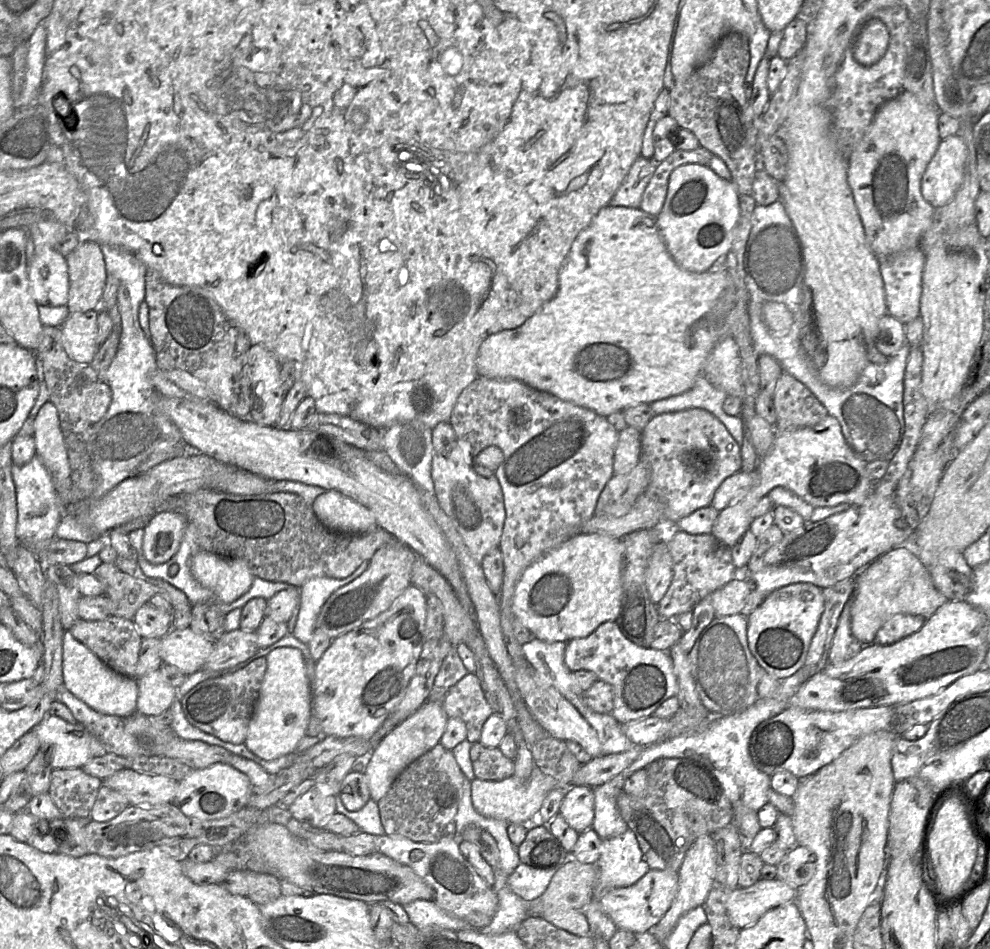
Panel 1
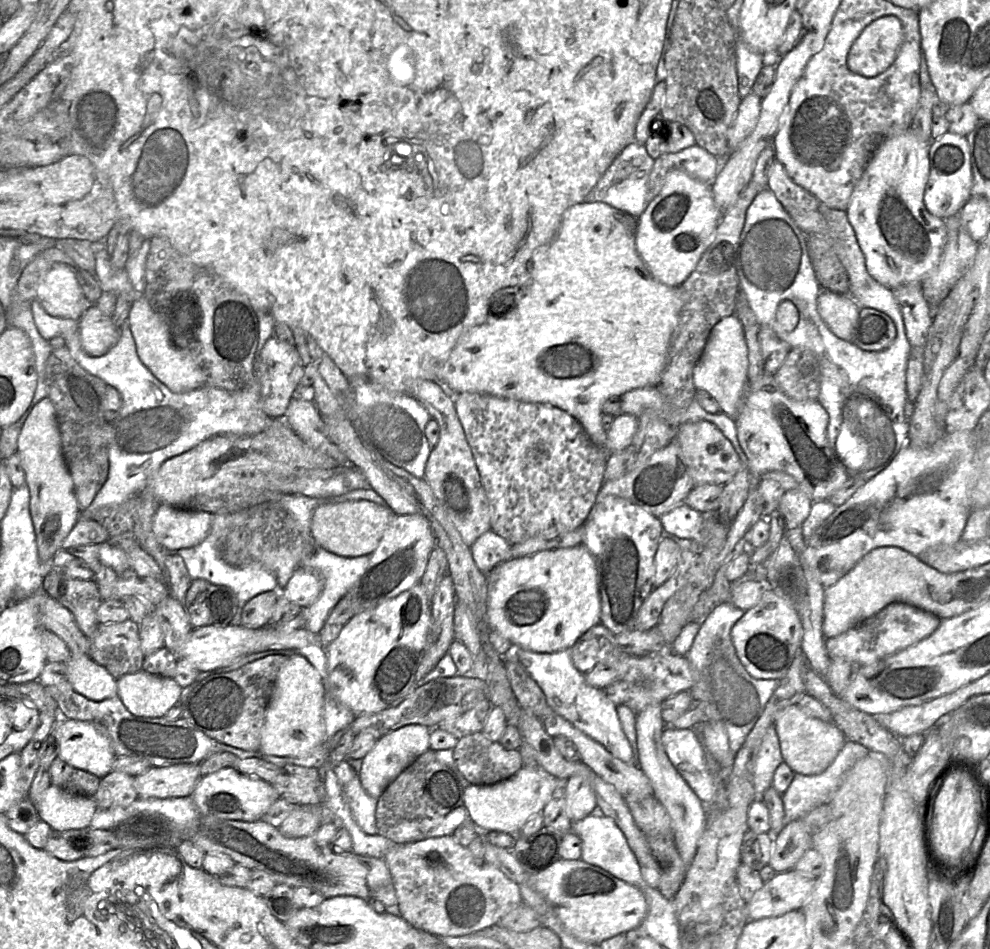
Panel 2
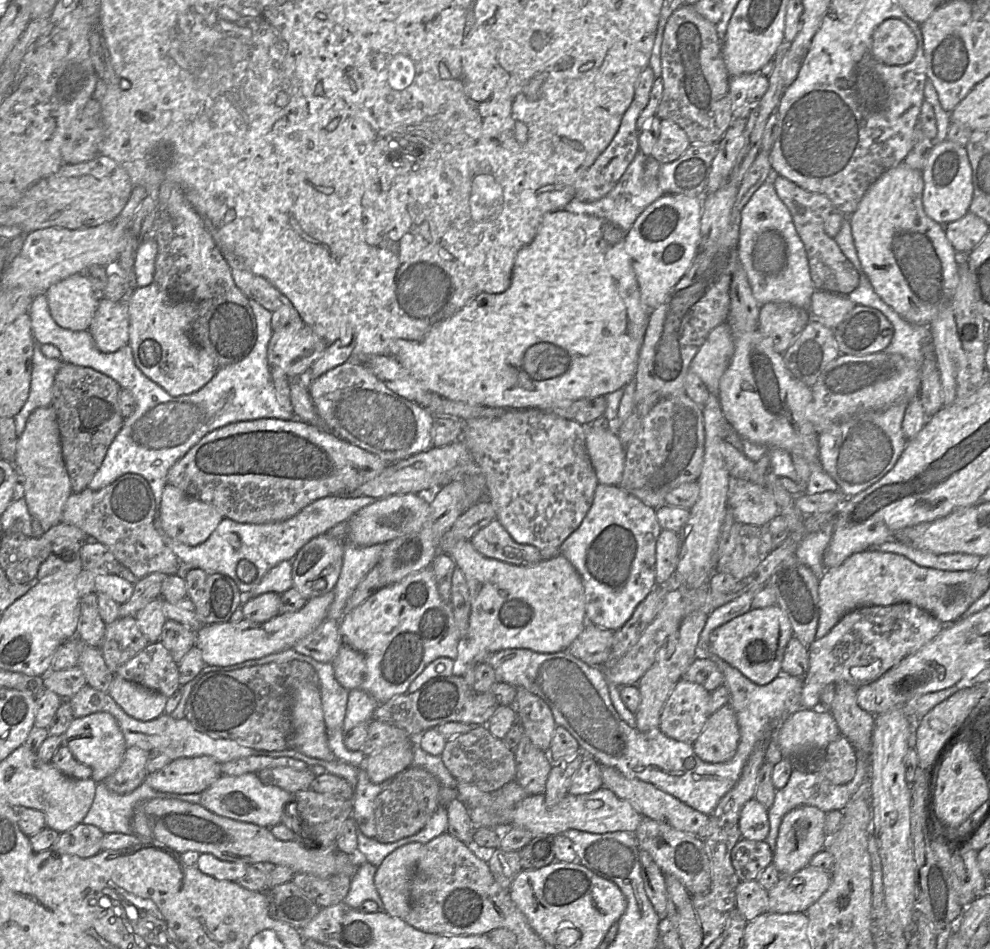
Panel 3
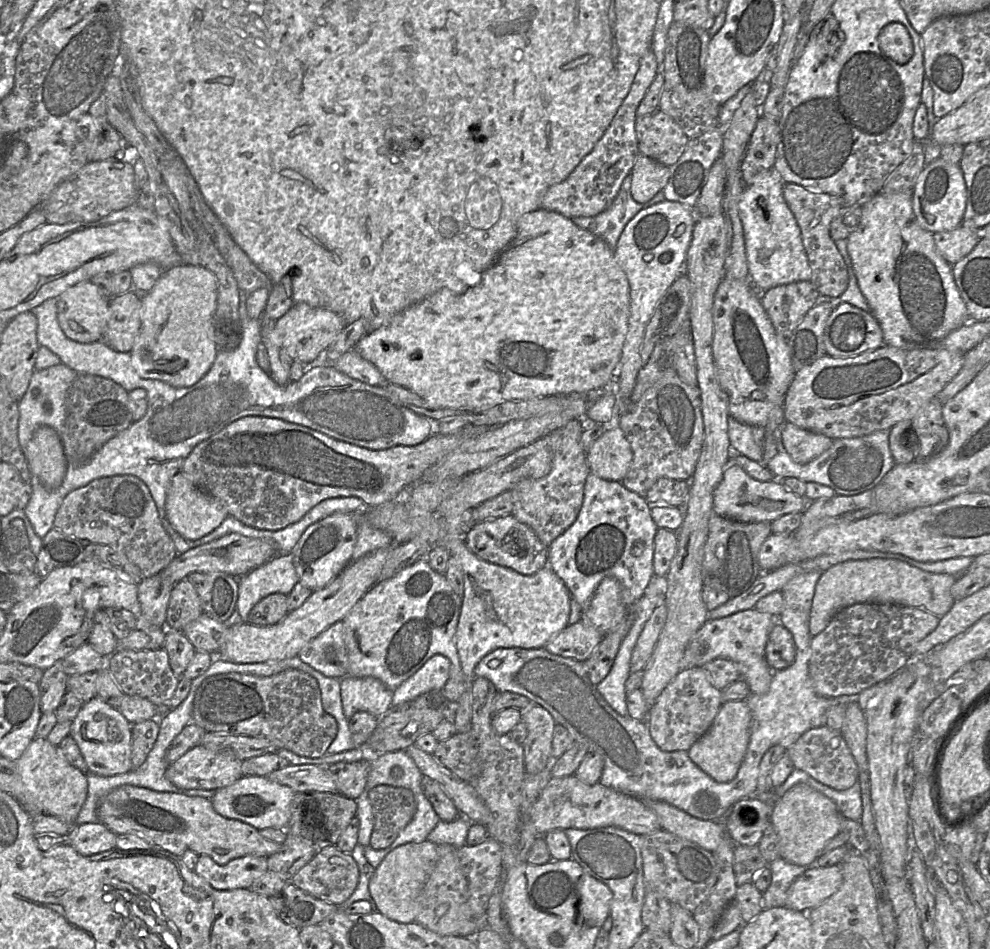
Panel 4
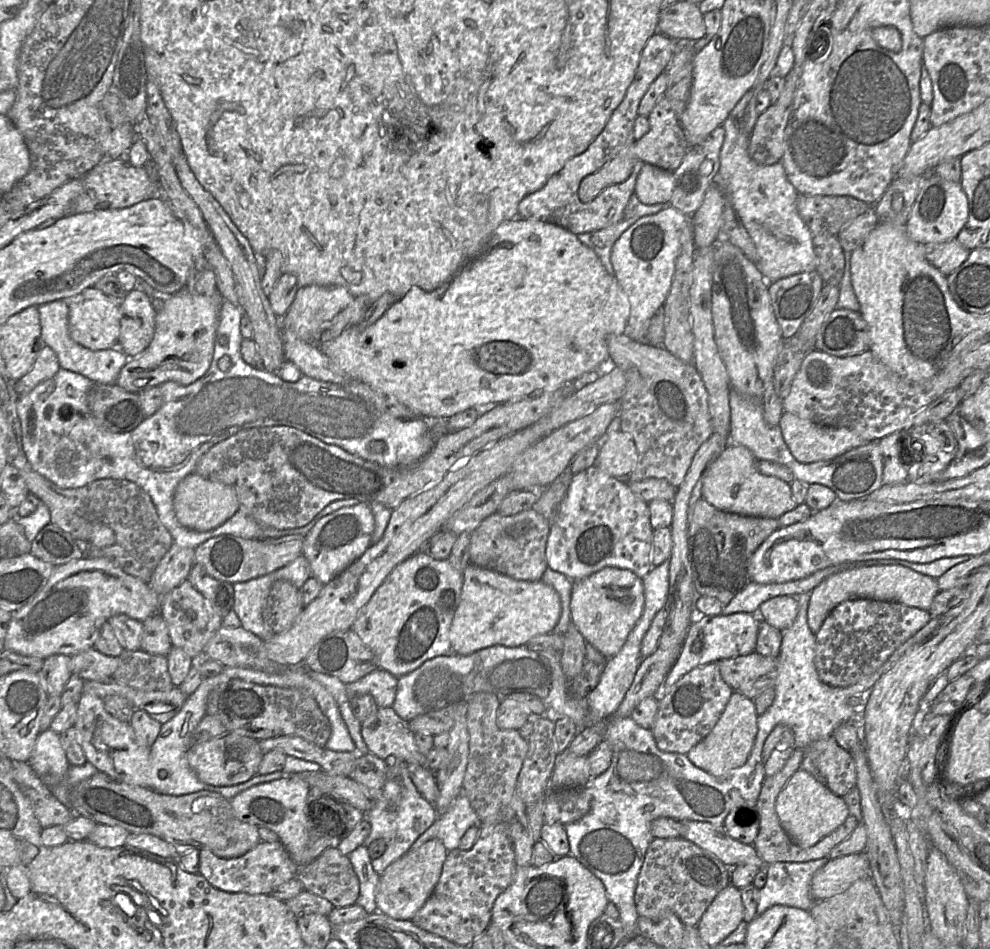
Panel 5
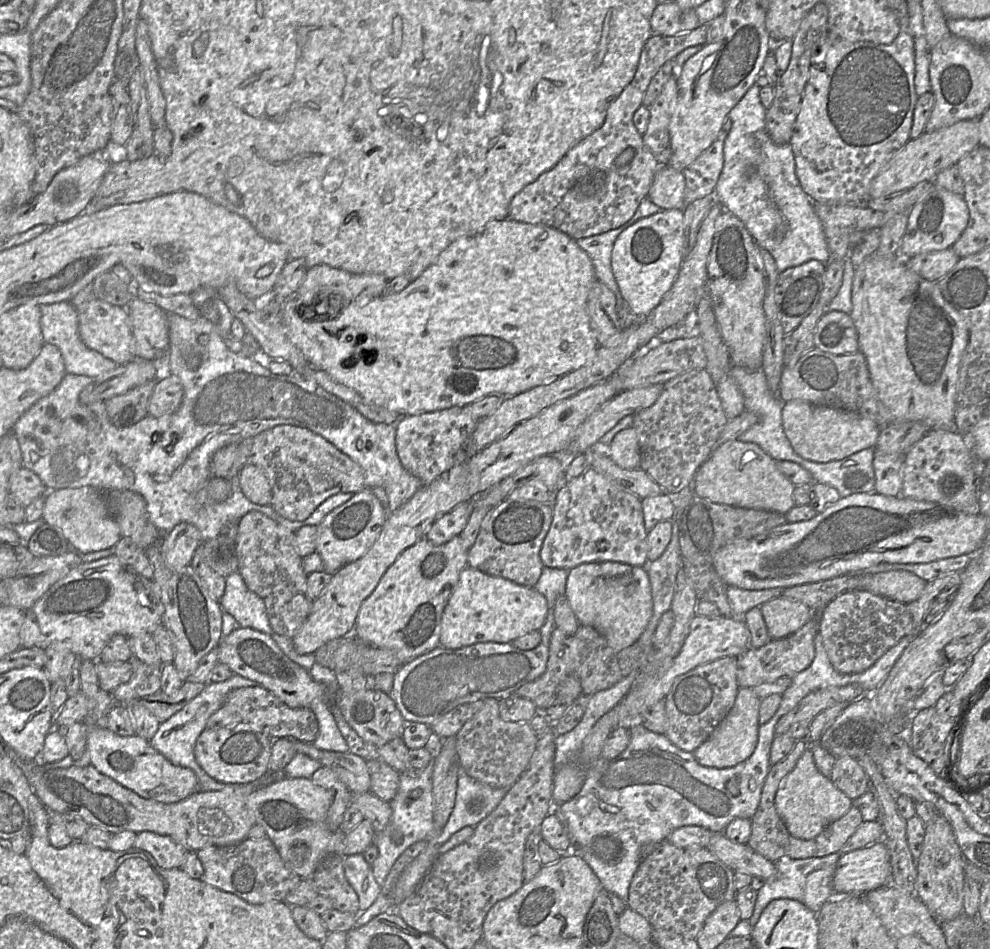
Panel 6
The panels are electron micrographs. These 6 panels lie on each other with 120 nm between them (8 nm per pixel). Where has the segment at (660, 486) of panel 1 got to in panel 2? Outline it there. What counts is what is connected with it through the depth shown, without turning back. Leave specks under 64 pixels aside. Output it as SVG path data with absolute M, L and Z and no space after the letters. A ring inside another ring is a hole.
M697 421L680 425L677 428L674 440L681 450L683 461L694 482L694 486L727 484L743 468L743 464L731 442L710 422Z

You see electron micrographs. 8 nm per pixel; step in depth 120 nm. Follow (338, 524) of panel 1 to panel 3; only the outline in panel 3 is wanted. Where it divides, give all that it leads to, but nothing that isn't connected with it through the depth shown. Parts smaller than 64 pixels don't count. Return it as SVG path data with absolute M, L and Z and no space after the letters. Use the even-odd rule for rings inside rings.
M416 494L391 495L364 506L348 519L346 541L357 546L385 544L406 534L418 532L430 517L430 504Z

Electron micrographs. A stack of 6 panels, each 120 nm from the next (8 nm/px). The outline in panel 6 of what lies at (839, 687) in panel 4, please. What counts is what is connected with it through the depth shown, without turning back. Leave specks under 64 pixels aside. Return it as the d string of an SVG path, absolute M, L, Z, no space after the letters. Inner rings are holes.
M853 590L838 595L819 613L818 634L835 670L854 674L870 668L888 649L912 634L912 619L906 604Z

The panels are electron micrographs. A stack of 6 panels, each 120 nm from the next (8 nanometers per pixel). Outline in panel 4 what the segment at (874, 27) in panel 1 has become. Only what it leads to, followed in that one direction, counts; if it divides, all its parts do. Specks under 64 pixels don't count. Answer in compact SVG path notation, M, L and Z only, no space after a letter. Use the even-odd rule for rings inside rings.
M890 22L879 32L881 49L895 62L904 64L913 55L913 43L908 30L902 23Z

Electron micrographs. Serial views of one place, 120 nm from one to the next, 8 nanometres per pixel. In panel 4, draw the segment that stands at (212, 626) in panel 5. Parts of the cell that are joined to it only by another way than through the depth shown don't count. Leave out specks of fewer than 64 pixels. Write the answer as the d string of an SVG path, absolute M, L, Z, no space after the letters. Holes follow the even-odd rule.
M187 579L176 583L171 591L170 599L166 613L165 627L174 630L183 631L184 627L196 620L203 613L199 596Z

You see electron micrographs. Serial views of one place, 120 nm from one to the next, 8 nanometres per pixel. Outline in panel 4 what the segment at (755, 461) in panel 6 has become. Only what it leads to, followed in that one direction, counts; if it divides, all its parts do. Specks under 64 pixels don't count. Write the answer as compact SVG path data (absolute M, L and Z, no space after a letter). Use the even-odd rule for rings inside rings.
M729 463L723 477L713 492L713 512L742 523L769 522L791 513L803 513L809 505L804 496L787 489L782 481L761 482L750 477L741 467Z

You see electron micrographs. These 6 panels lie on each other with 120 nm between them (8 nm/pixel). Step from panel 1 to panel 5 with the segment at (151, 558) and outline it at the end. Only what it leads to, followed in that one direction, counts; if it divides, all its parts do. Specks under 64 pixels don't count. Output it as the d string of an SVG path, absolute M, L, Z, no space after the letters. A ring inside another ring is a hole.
M196 473L187 475L179 482L174 492L173 505L178 521L183 526L199 532L220 526L239 509L238 498L233 487L209 480Z

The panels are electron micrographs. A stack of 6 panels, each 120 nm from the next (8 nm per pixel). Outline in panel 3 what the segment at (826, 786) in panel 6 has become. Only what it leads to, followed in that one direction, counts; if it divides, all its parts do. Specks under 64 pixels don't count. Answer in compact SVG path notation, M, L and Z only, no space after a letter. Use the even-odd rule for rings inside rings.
M802 805L786 813L779 826L772 863L780 875L790 875L807 866L811 858L826 846L826 813L814 806Z

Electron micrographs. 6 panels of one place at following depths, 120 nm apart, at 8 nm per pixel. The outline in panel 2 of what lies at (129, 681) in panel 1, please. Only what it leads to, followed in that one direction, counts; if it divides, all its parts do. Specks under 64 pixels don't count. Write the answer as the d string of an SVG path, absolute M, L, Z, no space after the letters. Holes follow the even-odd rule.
M71 654L65 664L67 681L79 694L93 701L117 696L117 679L88 654Z

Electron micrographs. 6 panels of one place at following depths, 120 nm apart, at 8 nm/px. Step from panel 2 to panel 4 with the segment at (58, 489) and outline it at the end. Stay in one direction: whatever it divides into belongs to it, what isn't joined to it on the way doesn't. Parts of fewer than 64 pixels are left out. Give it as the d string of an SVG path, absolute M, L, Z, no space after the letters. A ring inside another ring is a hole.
M39 426L24 449L24 455L32 475L38 477L49 490L58 488L64 479L68 461L64 455L59 433L50 426Z

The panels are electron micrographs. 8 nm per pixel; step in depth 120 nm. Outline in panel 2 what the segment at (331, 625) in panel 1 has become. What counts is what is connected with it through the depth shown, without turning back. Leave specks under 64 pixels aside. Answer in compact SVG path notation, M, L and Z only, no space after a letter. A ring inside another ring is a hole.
M393 514L377 548L370 554L366 571L347 592L352 602L353 616L372 609L419 583L435 547L436 538L424 514Z

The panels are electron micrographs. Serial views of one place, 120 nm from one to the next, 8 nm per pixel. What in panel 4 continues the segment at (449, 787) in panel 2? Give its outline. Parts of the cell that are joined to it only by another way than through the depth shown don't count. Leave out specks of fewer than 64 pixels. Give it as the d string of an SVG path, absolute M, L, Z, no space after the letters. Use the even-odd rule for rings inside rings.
M378 785L369 792L373 807L375 825L370 846L376 850L389 847L399 833L409 824L416 813L416 802L413 792L408 788Z

